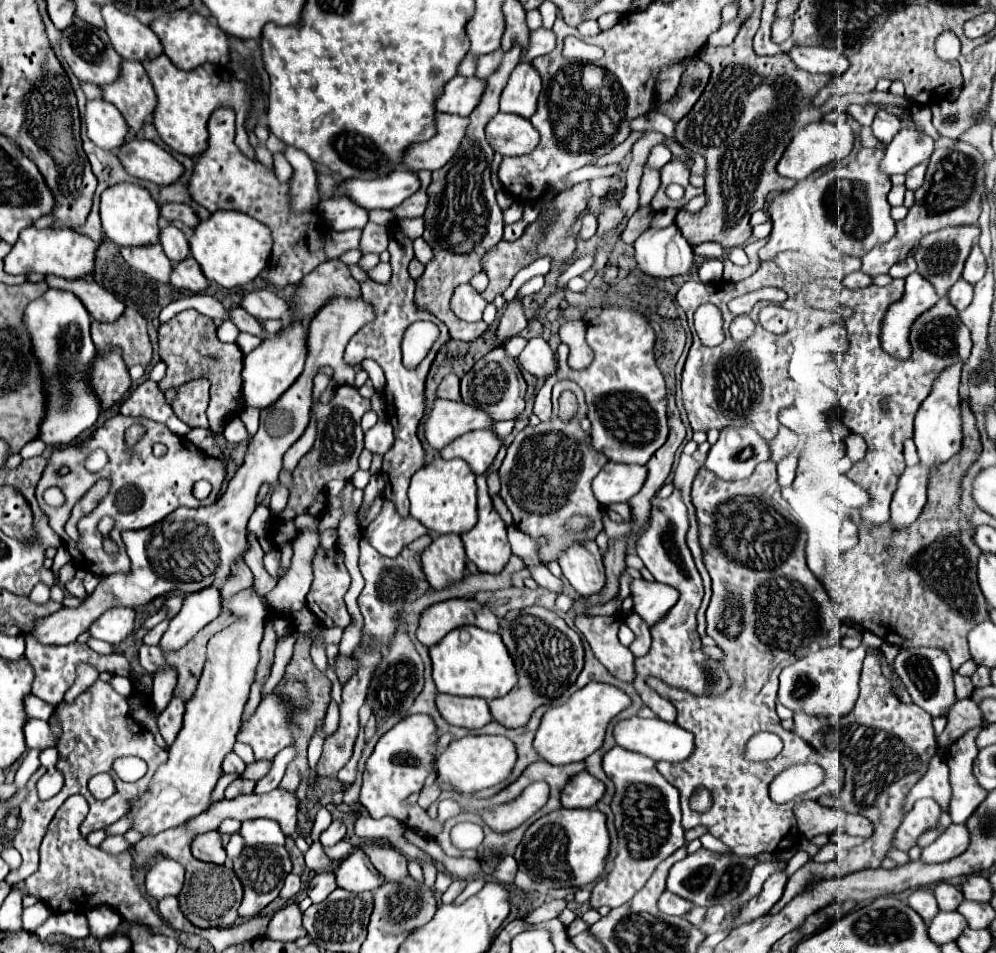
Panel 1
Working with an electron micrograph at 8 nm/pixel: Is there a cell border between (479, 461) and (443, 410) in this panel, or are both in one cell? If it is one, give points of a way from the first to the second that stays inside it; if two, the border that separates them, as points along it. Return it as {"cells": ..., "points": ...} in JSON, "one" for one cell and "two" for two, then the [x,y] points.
{"cells":"two","points":[[440,451],[451,444],[453,440],[473,432],[473,430],[493,430]]}

